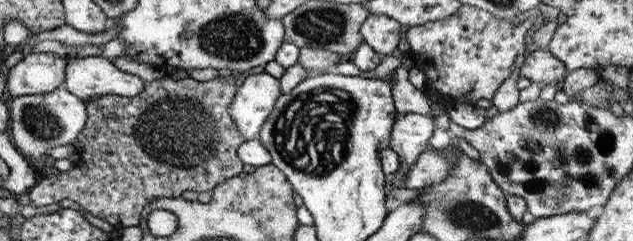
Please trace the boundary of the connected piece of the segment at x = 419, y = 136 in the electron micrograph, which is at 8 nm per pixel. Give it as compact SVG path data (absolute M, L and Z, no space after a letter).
M398 112L392 127L389 148L399 154L400 169L389 175L387 180L397 188L404 187L404 176L411 164L428 149L430 139L435 133L434 118L421 114Z

